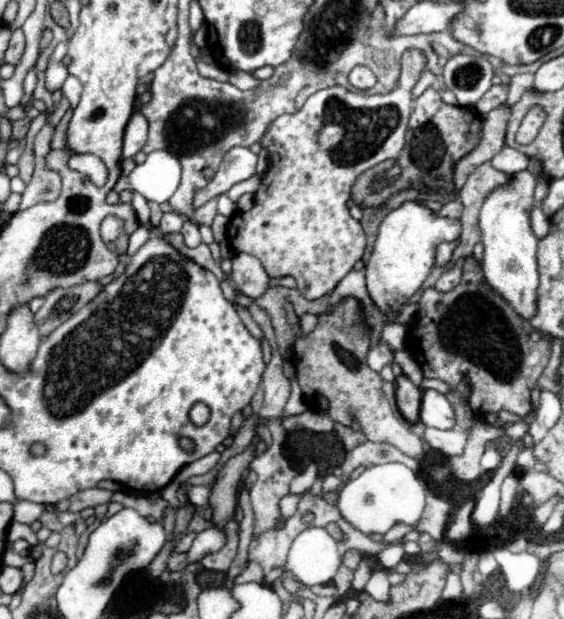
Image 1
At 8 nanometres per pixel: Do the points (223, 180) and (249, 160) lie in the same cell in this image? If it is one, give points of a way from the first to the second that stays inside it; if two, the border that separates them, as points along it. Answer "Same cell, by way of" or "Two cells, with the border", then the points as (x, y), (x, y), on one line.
Same cell, by way of (235, 171)

